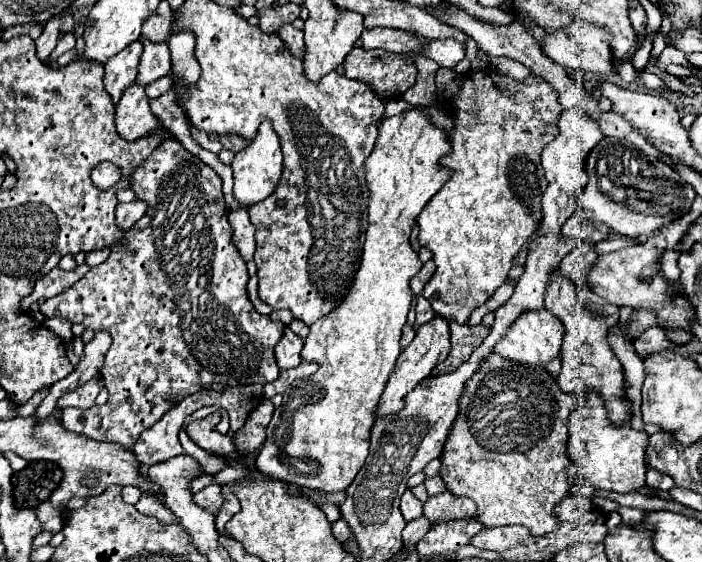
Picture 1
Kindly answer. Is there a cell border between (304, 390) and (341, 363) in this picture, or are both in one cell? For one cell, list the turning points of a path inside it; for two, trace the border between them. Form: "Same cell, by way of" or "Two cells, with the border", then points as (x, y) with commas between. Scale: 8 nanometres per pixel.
Same cell, by way of (328, 383)

